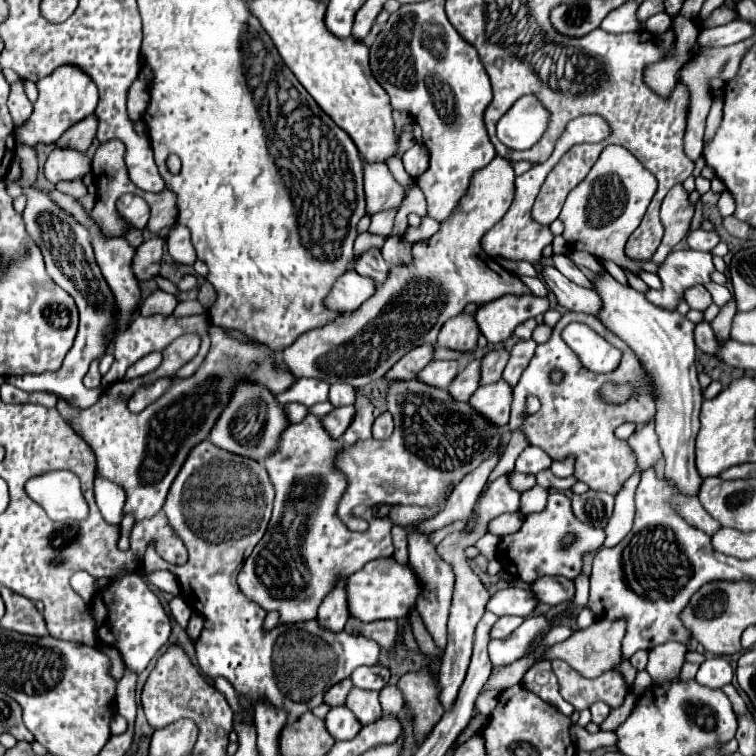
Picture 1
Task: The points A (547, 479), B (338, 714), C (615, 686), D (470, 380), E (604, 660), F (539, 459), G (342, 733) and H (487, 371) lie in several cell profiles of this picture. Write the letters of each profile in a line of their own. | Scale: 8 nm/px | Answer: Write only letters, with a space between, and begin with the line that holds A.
A
B G
C
D
E
F
H

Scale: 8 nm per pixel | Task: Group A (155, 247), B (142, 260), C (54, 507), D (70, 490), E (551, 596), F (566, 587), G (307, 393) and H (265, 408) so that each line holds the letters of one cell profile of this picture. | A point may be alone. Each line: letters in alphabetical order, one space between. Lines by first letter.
A B
C D
E F
G
H

